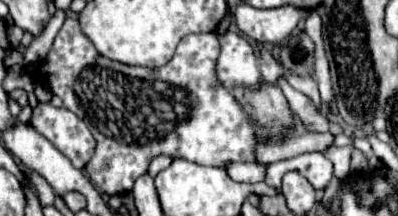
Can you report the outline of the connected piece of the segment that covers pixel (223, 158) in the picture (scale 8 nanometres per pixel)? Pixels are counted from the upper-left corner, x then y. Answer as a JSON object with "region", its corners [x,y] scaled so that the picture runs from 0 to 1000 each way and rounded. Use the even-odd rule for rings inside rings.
{"region":[[[163,88],[123,255],[98,301],[93,338],[103,375],[118,384],[128,431],[158,458],[158,495],[183,514],[193,542],[204,542],[214,579],[229,597],[244,653],[244,690],[229,745],[219,755],[214,792],[229,847],[239,856],[239,875],[269,903],[324,894],[334,875],[339,829],[369,801],[379,736],[394,718],[425,718],[435,736],[460,727],[470,745],[500,764],[530,764],[530,773],[555,773],[575,745],[616,755],[641,736],[636,671],[646,662],[641,597],[651,597],[651,579],[606,514],[606,486],[590,468],[590,449],[575,421],[555,412],[540,384],[545,255],[550,255],[545,171],[535,153],[500,153],[500,162],[460,171],[455,199],[445,208],[435,273],[405,319],[324,310],[249,255],[234,199],[224,199],[224,181],[198,134],[193,88]],[[425,403],[465,421],[465,468],[455,477],[455,532],[445,477],[435,486],[435,440],[425,449]]]}

